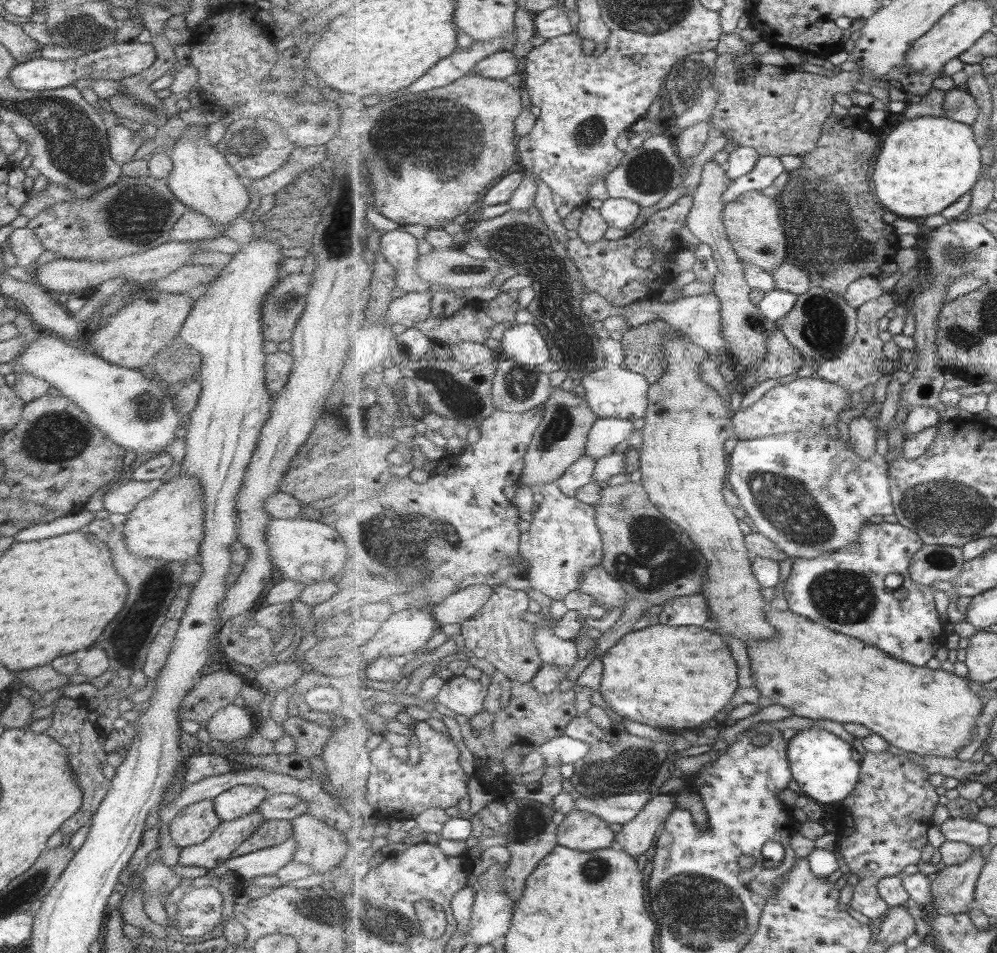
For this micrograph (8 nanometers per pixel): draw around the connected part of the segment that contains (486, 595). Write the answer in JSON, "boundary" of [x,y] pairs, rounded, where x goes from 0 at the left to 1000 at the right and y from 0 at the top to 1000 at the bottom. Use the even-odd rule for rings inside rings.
{"boundary":[[[475,614],[450,625],[432,641],[443,656],[464,655],[489,634],[489,630],[495,625],[495,619],[496,616],[491,614]]]}

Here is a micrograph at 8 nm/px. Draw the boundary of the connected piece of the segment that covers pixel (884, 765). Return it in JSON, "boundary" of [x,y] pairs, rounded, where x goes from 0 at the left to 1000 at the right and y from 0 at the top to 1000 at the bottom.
{"boundary":[[[893,787],[886,791],[870,789],[866,801],[866,812],[859,829],[847,841],[844,852],[849,854],[847,879],[840,887],[853,914],[862,918],[863,924],[858,930],[858,937],[853,950],[873,964],[885,963],[894,955],[891,945],[883,938],[882,928],[887,921],[906,918],[915,907],[923,907],[929,888],[933,886],[931,873],[937,867],[937,852],[943,845],[943,833],[933,821],[935,812],[922,804],[911,790]]]}

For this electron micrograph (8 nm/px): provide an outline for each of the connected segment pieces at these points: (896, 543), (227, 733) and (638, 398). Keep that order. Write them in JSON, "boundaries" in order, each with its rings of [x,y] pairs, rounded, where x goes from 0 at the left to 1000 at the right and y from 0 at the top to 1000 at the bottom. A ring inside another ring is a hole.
{"boundaries":[[[[871,548],[865,556],[865,565],[861,571],[855,571],[851,575],[820,586],[797,587],[794,601],[787,615],[791,638],[798,644],[812,648],[814,653],[826,655],[839,663],[866,672],[913,697],[928,700],[935,690],[939,690],[941,682],[951,676],[949,673],[951,665],[943,650],[944,642],[940,635],[938,618],[920,612],[914,603],[915,586],[927,575],[927,572],[923,559],[911,554],[910,551],[902,548]],[[895,600],[903,601],[908,607],[906,616],[911,620],[911,625],[906,630],[901,630],[896,624],[897,618],[889,615],[888,607]]],[[[232,738],[216,748],[208,759],[211,774],[223,779],[247,776],[255,765],[257,751],[246,741],[235,741]]],[[[612,382],[603,388],[591,392],[585,400],[588,417],[594,430],[602,440],[622,439],[626,441],[642,441],[648,439],[652,430],[653,401],[645,392],[629,388],[624,383],[613,384]]]]}

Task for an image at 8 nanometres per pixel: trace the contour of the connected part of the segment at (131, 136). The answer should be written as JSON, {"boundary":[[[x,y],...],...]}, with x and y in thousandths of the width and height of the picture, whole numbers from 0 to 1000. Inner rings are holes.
{"boundary":[[[119,130],[109,136],[108,149],[110,164],[122,174],[124,171],[132,169],[136,157],[143,153],[144,147],[139,137],[134,137]]]}

